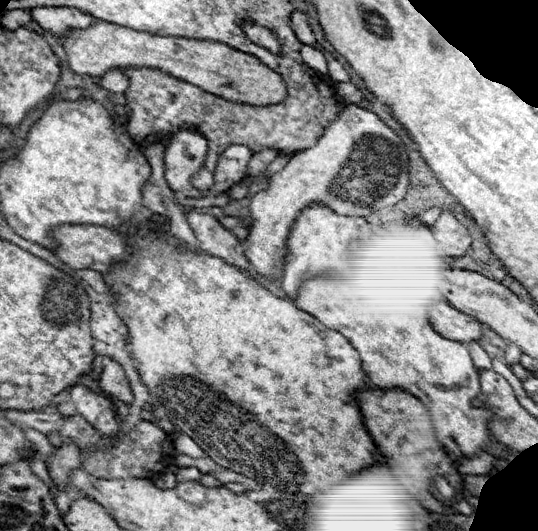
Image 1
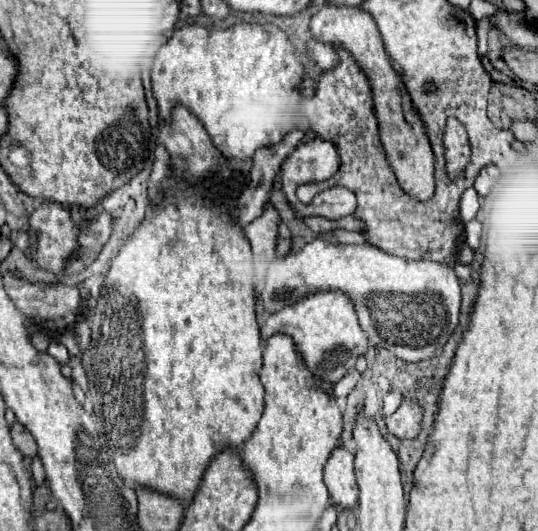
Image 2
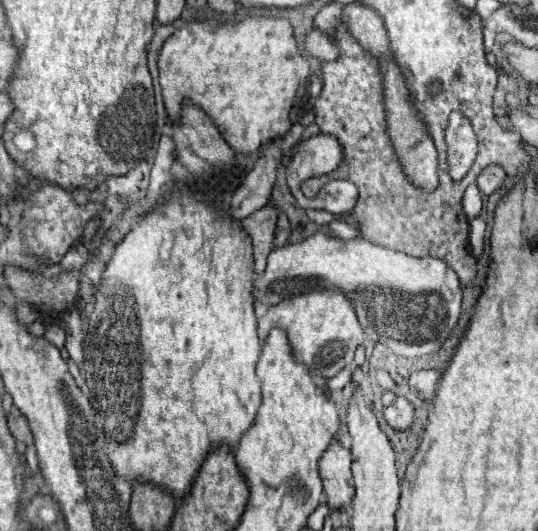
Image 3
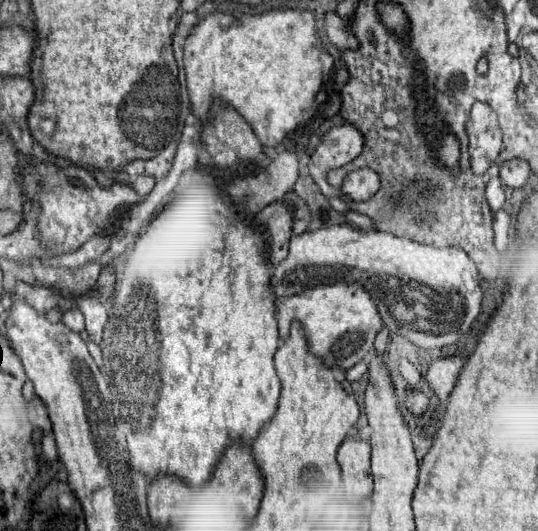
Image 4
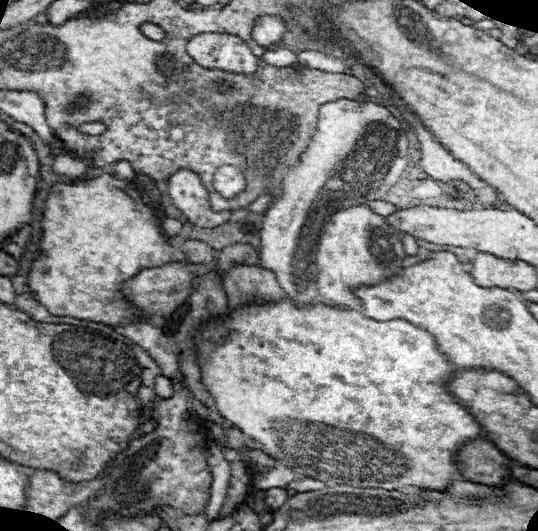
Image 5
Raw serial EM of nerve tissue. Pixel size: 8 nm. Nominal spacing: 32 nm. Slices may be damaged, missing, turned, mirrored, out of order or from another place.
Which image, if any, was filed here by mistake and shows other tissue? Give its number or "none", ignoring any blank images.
none

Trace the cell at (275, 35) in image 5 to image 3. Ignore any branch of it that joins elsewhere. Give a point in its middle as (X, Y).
(491, 181)

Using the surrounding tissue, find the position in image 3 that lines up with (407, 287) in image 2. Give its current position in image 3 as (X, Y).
(407, 282)

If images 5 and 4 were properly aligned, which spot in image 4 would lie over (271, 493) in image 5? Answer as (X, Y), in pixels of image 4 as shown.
(76, 315)

